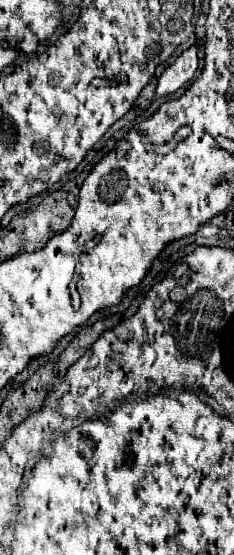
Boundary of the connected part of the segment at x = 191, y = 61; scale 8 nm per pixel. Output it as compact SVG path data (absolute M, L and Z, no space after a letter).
M195 46L187 48L171 66L163 70L157 82L157 94L167 96L177 92L183 84L187 84L197 72L197 50Z

